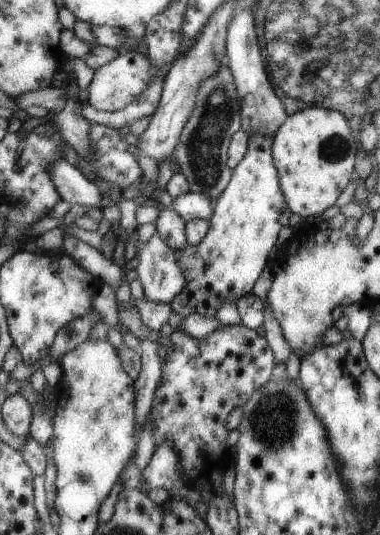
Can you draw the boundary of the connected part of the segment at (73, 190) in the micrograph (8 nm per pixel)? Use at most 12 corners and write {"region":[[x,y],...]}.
{"region":[[64,158],[50,172],[63,201],[101,205],[97,185]]}

